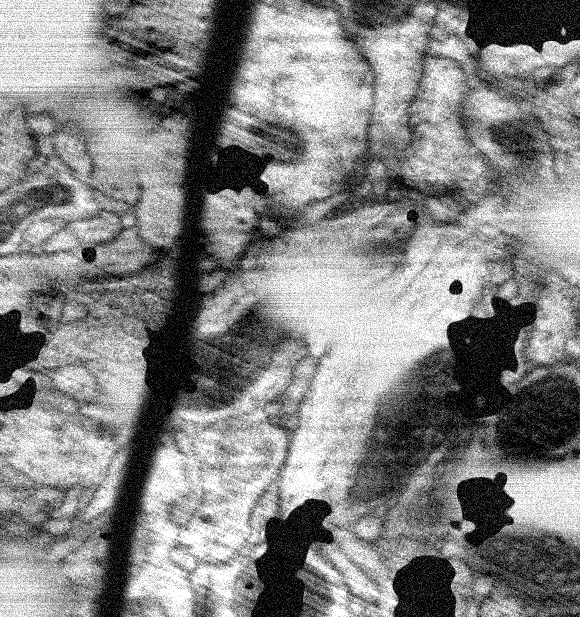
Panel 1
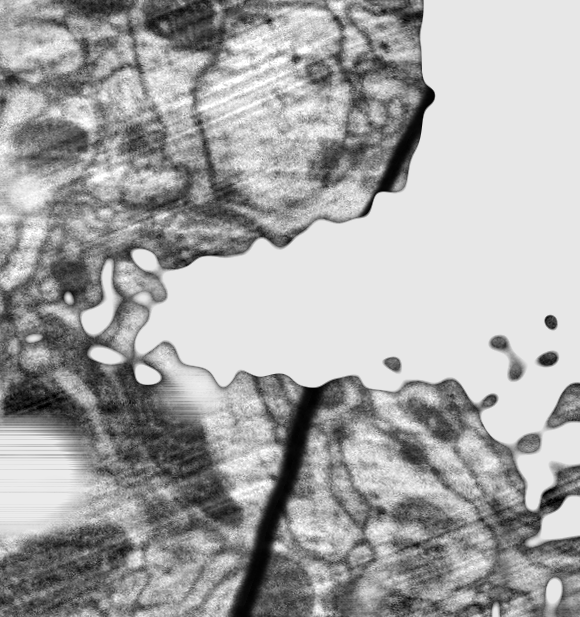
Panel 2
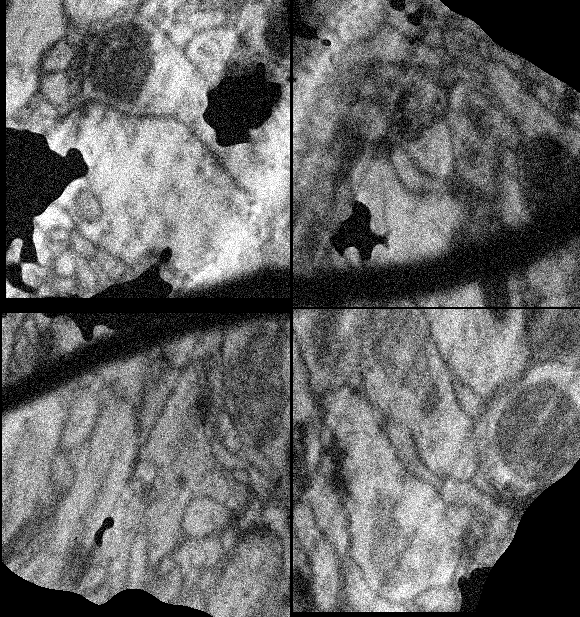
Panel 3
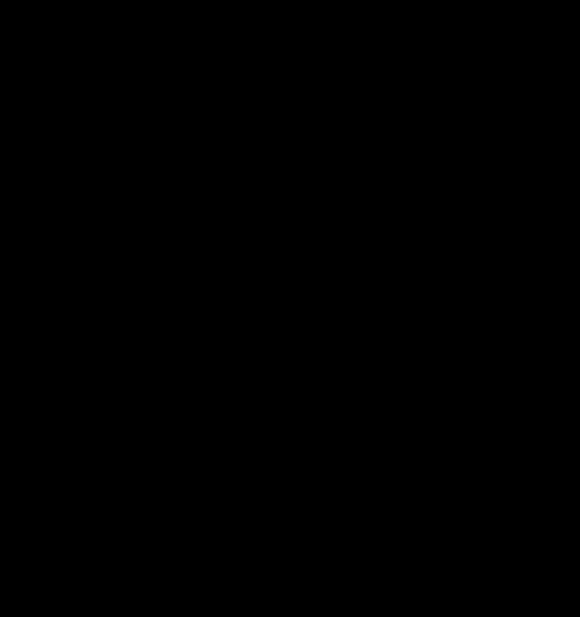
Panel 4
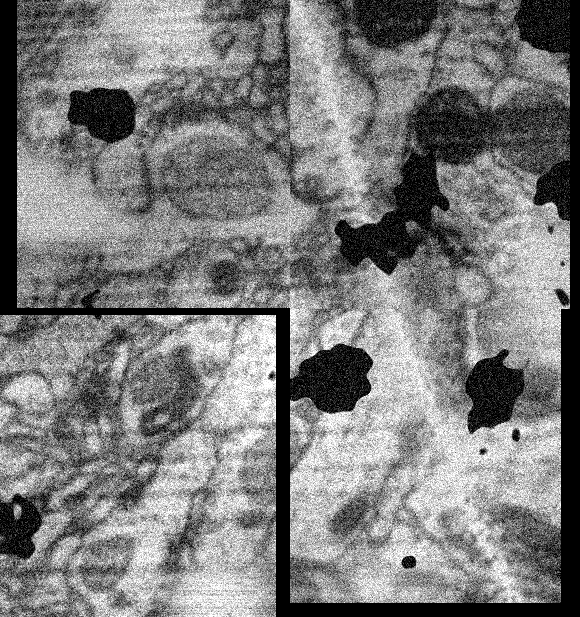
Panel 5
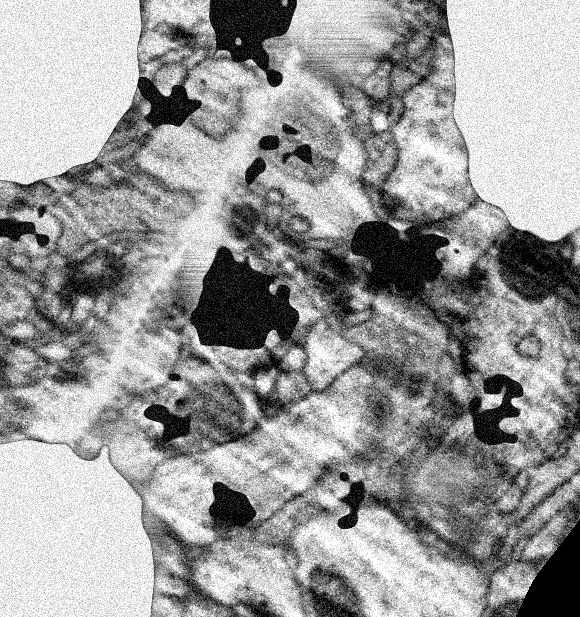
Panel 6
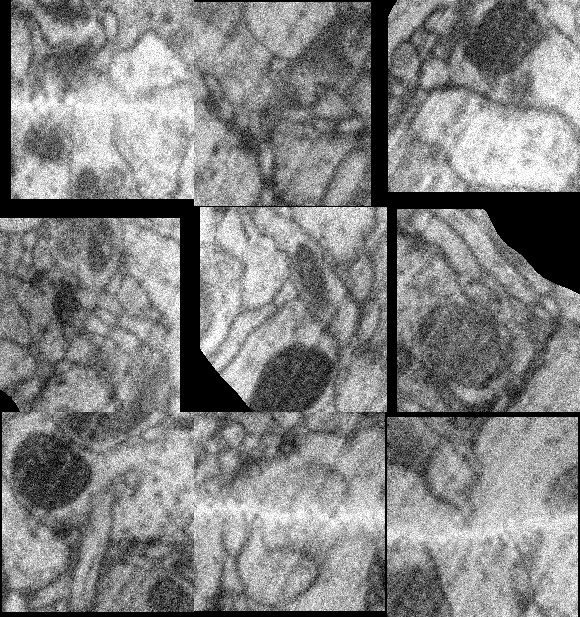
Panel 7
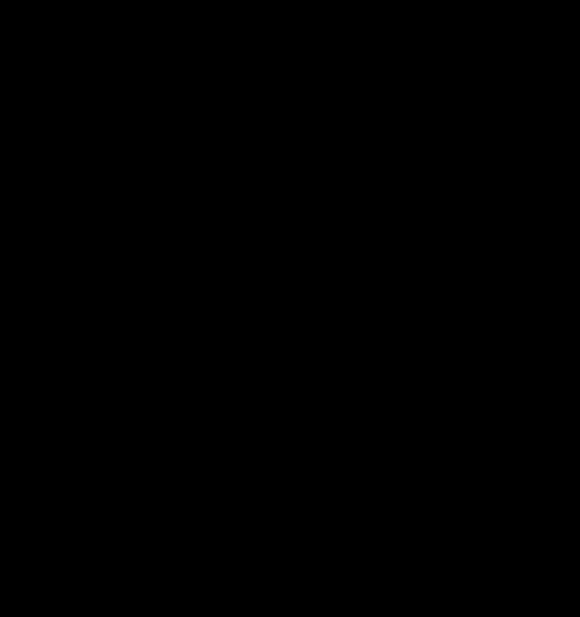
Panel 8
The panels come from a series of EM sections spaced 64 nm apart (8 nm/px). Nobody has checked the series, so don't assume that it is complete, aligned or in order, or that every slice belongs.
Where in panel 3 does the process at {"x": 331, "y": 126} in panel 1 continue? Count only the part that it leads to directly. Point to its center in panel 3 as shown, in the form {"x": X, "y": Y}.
{"x": 159, "y": 184}

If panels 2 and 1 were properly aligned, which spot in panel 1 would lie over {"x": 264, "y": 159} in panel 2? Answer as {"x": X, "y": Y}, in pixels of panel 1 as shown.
{"x": 303, "y": 147}

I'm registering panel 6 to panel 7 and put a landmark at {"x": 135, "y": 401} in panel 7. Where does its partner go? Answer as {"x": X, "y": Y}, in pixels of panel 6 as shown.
{"x": 0, "y": 359}

